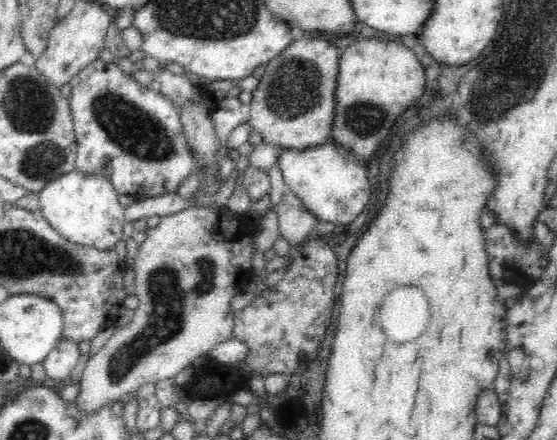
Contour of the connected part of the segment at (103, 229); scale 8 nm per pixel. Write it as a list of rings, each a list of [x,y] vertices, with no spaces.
[[[75,169],[62,174],[58,179],[51,180],[37,193],[43,216],[55,230],[71,242],[101,250],[112,249],[118,240],[123,239],[123,224],[126,222],[124,208],[119,203],[119,194],[105,173],[107,173],[105,170],[97,173],[85,173]]]

